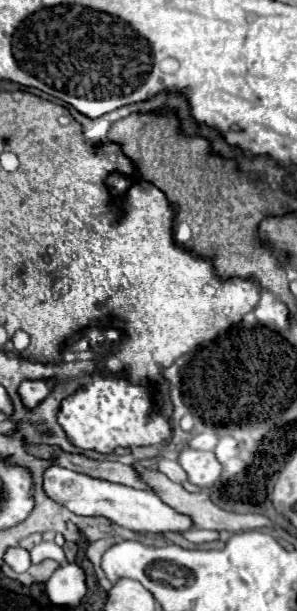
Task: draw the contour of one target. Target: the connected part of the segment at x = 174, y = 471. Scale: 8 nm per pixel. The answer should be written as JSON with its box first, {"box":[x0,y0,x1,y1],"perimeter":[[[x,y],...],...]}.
{"box":[155,459,187,483],"perimeter":[[[157,459],[155,465],[157,465],[157,469],[159,469],[161,473],[165,473],[171,481],[175,481],[175,483],[185,483],[185,481],[187,481],[187,475],[185,475],[185,471],[181,469],[181,465],[179,465],[177,461]]]}

